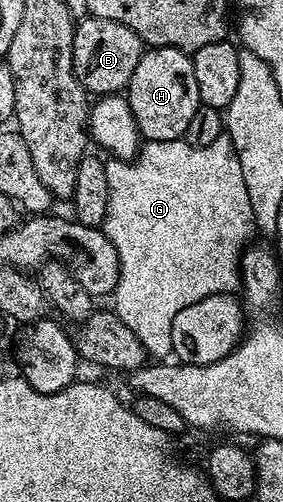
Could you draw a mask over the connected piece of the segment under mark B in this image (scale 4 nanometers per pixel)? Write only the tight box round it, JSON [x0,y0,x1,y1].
[72,16,144,95]

